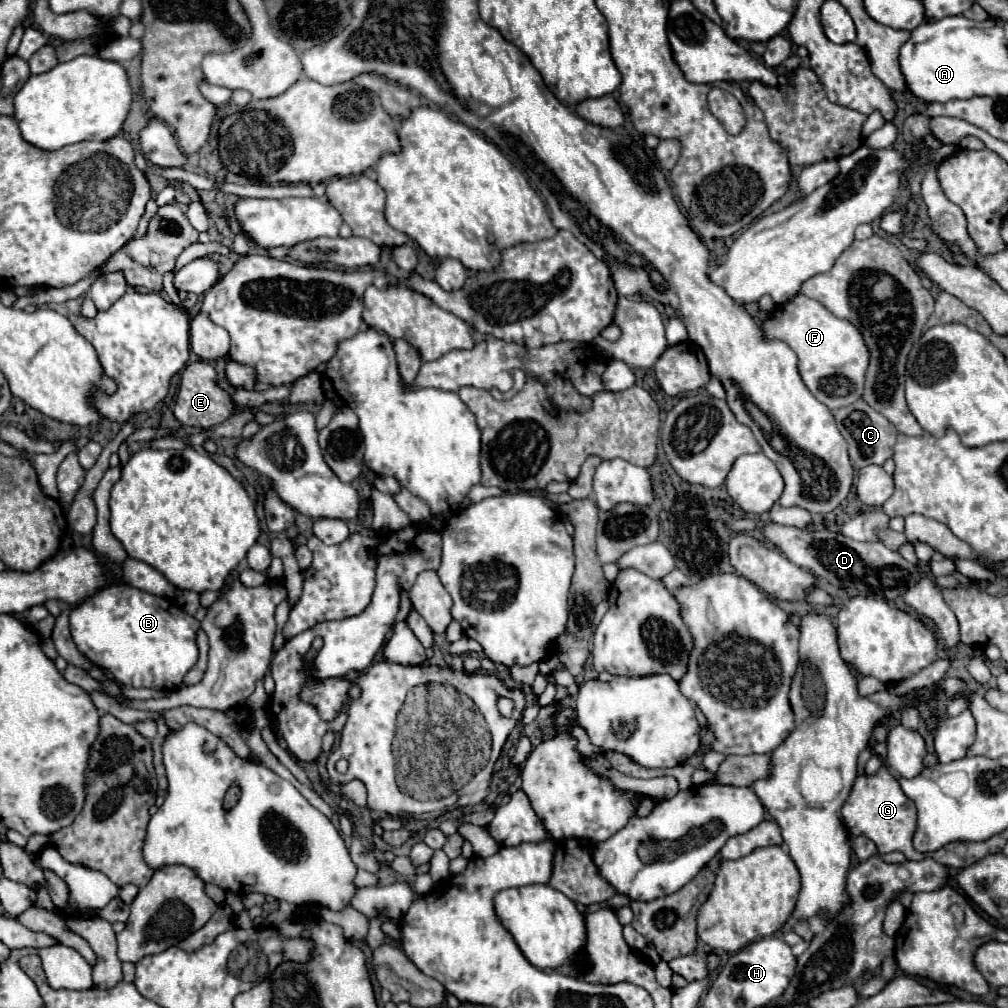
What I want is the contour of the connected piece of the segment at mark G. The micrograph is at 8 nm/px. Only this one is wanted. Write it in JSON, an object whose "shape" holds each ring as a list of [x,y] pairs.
{"shape":[[[882,766],[876,776],[870,776],[870,778],[868,776],[858,776],[856,778],[856,782],[852,786],[852,792],[850,792],[850,796],[848,796],[848,800],[842,808],[842,820],[844,820],[850,836],[866,836],[868,840],[872,840],[876,844],[880,856],[898,850],[908,860],[922,860],[922,854],[912,848],[912,834],[916,830],[916,806],[904,796],[896,776],[888,770],[888,766]]]}

